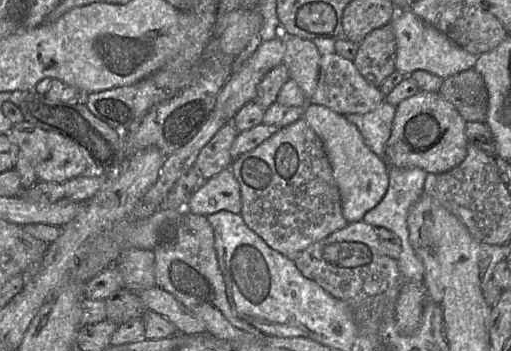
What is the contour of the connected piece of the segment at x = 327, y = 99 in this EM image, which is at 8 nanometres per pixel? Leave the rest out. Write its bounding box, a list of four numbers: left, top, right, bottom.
[308,54,385,115]

